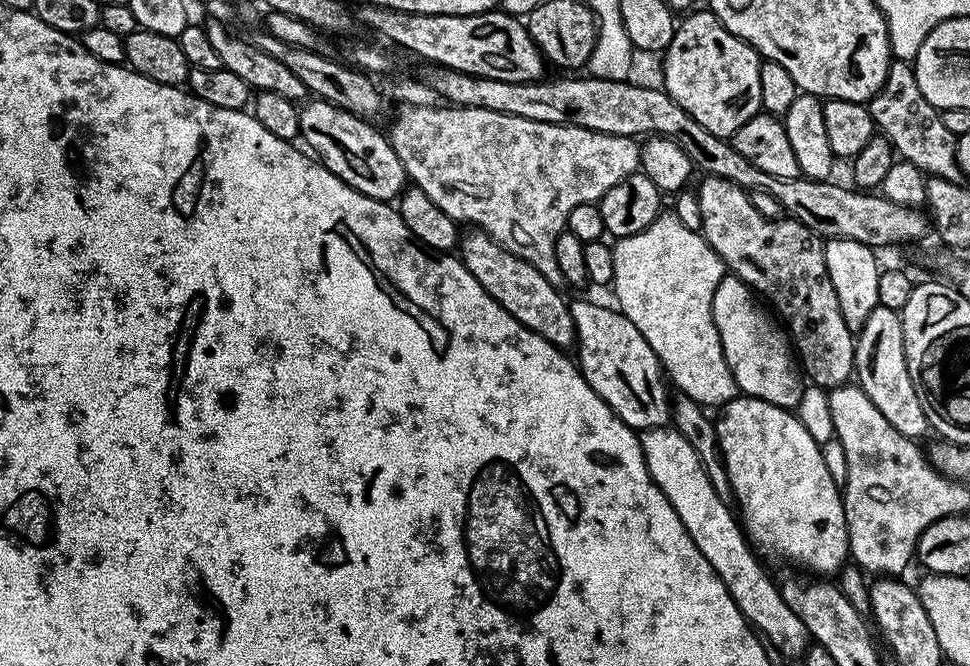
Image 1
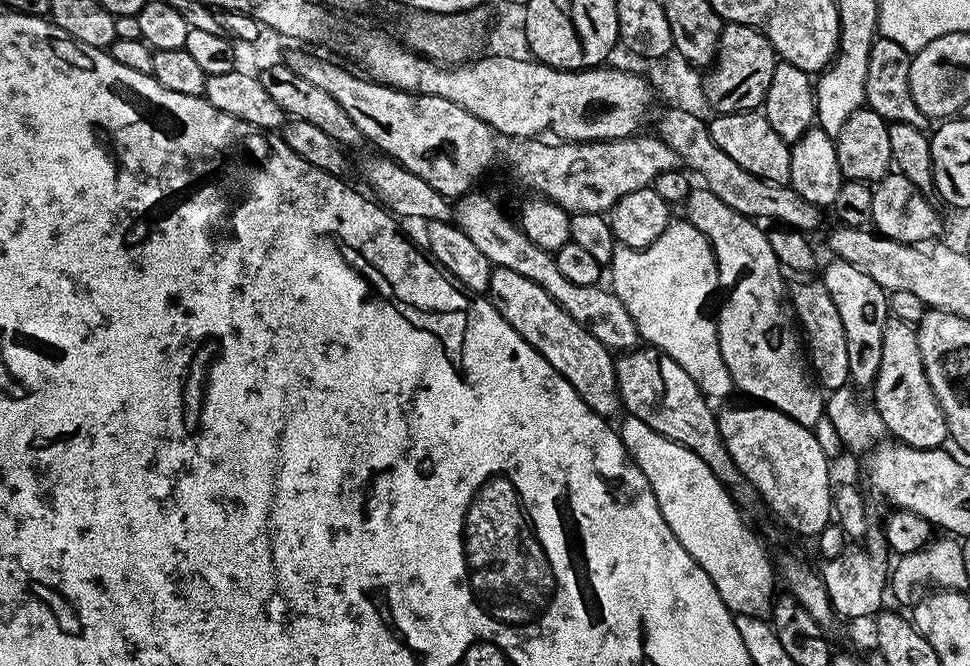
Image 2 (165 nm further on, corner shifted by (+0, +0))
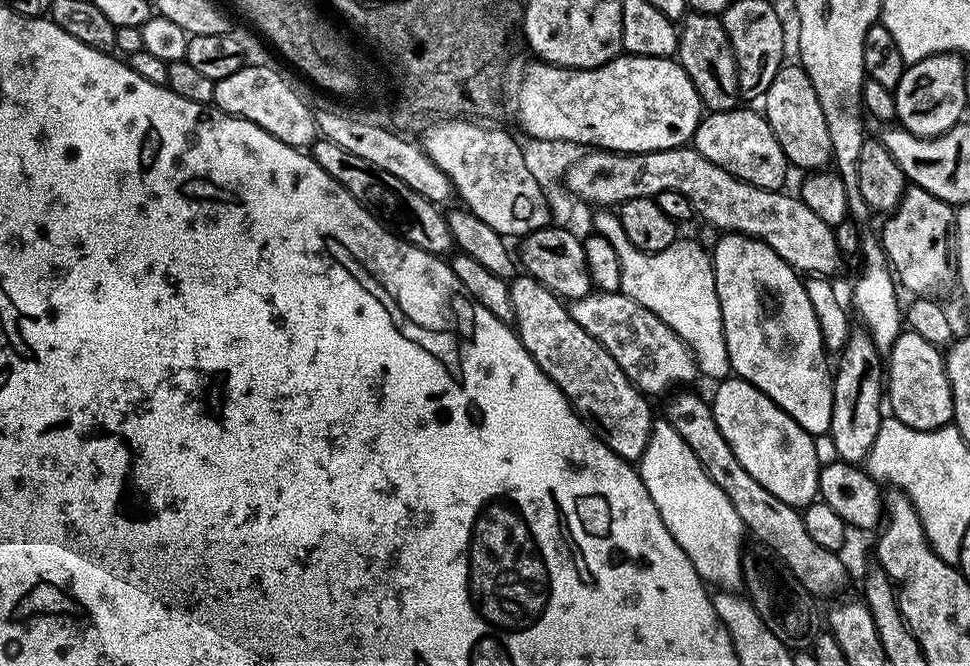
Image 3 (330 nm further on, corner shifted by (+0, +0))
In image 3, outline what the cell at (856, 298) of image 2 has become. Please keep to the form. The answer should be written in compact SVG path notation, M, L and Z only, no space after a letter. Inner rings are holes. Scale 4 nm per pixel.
M852 330L849 334L847 343L844 346L842 353L839 355L840 369L837 367L834 372L834 379L832 381L832 393L834 394L834 406L832 407L832 431L831 436L834 438L834 450L837 457L845 460L847 464L855 464L857 466L863 465L868 458L868 451L874 446L874 438L878 438L878 430L880 429L880 422L882 419L882 411L880 412L880 404L882 408L882 401L886 396L886 364L882 359L882 354L874 346L874 342L870 338L870 334L863 330Z

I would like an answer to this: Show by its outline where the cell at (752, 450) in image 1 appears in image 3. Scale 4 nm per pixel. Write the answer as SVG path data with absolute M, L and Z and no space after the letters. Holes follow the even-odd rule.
M729 378L719 381L715 388L716 393L710 396L714 422L718 422L722 438L726 438L730 450L734 450L744 469L762 486L766 486L766 490L770 490L774 498L782 498L782 502L786 502L791 508L803 509L817 499L822 465L814 454L814 437L802 426L798 426L798 422L794 422L792 416L786 415L770 397L762 394L762 390L758 390L750 382Z

